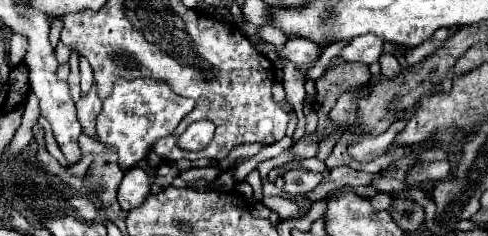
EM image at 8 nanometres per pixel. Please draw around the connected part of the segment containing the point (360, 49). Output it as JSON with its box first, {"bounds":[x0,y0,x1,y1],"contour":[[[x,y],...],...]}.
{"bounds":[339,34,385,66],"contour":[[[375,34],[357,36],[351,40],[351,44],[339,56],[345,58],[347,62],[363,62],[369,66],[379,60],[379,56],[383,52],[383,44],[385,44],[385,40],[381,40]]]}

